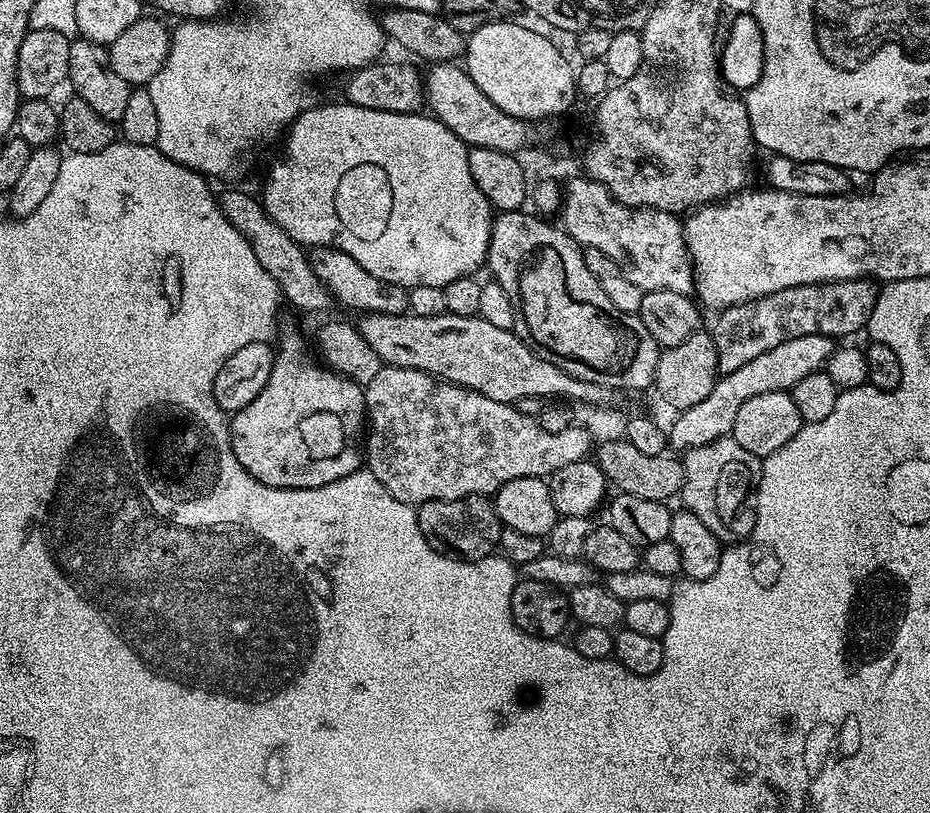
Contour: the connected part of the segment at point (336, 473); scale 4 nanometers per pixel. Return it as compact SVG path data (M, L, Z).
M286 337L280 348L278 344L270 378L266 386L262 386L262 394L258 394L250 406L235 413L228 425L228 441L232 444L234 458L238 458L241 466L258 482L271 488L326 486L361 467L362 429L366 424L363 387L327 366L316 364L308 361L304 344L298 337Z

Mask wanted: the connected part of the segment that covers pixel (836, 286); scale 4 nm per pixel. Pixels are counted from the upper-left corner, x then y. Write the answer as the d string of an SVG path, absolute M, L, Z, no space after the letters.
M861 278L859 280L829 280L826 284L803 284L793 288L783 288L774 294L766 294L757 300L751 300L745 304L735 304L723 309L716 320L716 325L710 328L710 335L714 342L716 351L716 370L723 374L737 370L746 362L751 361L758 354L771 350L782 342L790 342L790 338L802 338L810 334L819 336L848 336L865 327L868 315L876 301L877 285L871 279Z

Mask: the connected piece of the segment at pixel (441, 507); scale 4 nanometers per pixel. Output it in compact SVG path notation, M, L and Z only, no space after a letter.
M487 495L431 500L416 508L416 517L422 534L433 546L443 546L465 560L487 560L497 551L502 525Z

